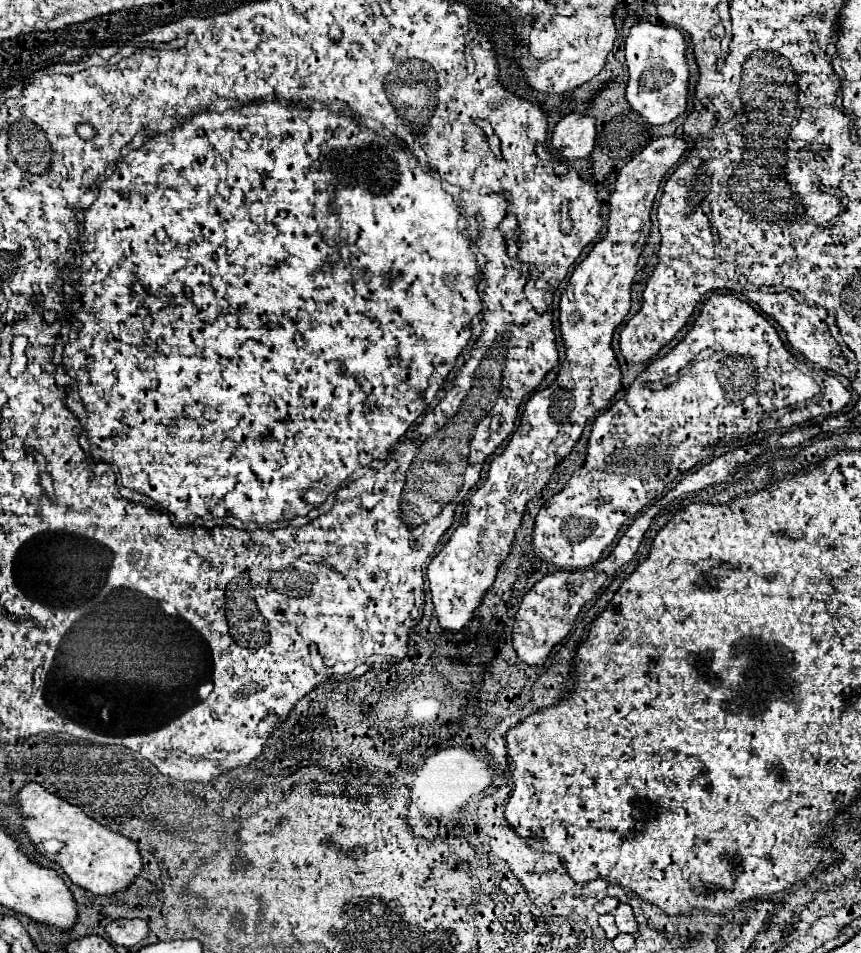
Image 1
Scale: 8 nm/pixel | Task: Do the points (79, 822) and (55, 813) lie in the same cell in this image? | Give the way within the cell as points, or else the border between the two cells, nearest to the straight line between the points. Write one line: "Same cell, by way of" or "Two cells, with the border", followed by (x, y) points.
Same cell, by way of (67, 820)

